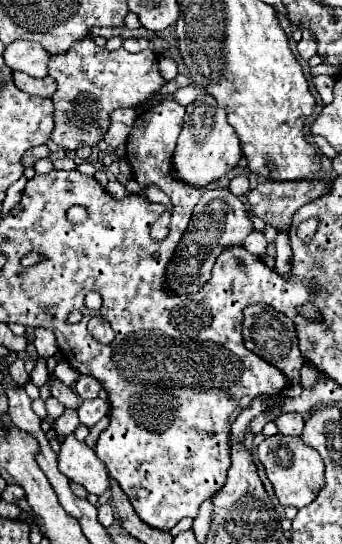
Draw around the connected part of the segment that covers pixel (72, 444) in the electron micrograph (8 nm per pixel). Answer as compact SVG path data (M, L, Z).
M74 436L62 440L62 448L58 452L58 468L72 482L84 486L90 494L102 496L110 488L106 466L98 460L90 446L76 440Z

